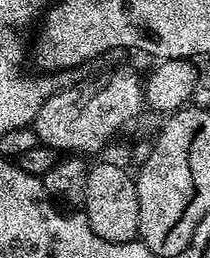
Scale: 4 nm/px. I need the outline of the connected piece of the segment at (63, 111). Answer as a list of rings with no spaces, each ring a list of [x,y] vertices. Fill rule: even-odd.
[[[115,69],[104,81],[83,81],[60,87],[52,93],[33,122],[39,144],[63,155],[99,153],[126,125],[131,125],[145,109],[144,78],[131,69]]]

